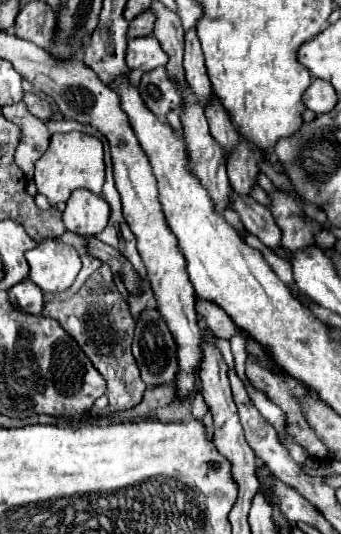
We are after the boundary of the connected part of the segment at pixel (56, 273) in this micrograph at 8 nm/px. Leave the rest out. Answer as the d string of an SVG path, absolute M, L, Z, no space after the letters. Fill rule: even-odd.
M44 239L36 249L26 253L30 265L30 279L42 293L62 293L74 283L82 263L74 247Z

